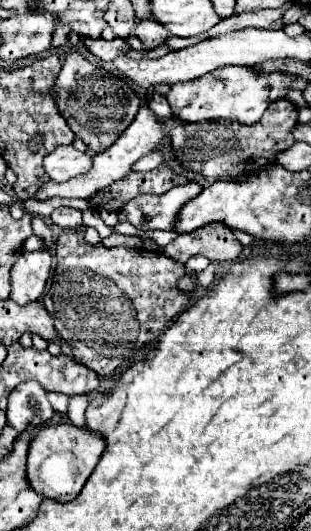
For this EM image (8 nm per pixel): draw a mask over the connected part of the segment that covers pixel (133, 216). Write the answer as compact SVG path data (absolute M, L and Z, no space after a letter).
M189 182L179 188L171 188L167 194L161 196L149 196L143 194L139 198L133 198L123 206L119 212L119 220L131 222L139 230L173 230L179 220L181 208L199 196L203 186L199 182Z

